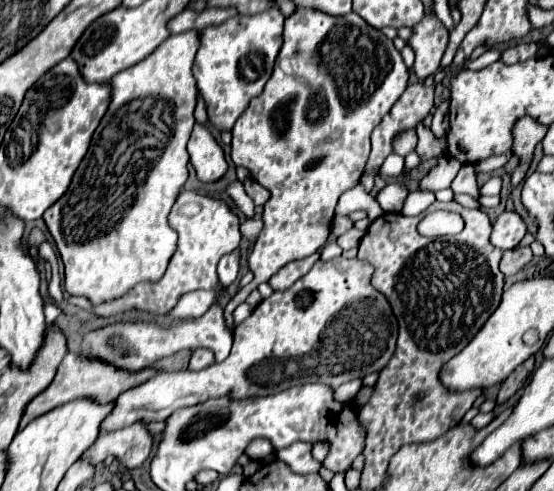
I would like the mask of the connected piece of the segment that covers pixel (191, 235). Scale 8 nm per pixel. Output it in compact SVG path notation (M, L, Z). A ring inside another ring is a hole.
M181 191L181 195L177 197L177 201L171 209L169 225L179 233L179 243L177 243L175 255L169 261L165 275L159 281L137 283L123 297L105 301L103 305L95 305L95 307L89 303L87 297L71 297L69 301L75 307L95 313L95 315L119 315L129 309L165 315L177 305L181 295L185 295L189 291L197 291L197 289L213 289L217 285L219 259L225 253L231 253L233 249L237 249L239 241L241 241L237 215L223 201L217 201L217 199L211 199L211 197L193 193L193 191Z

